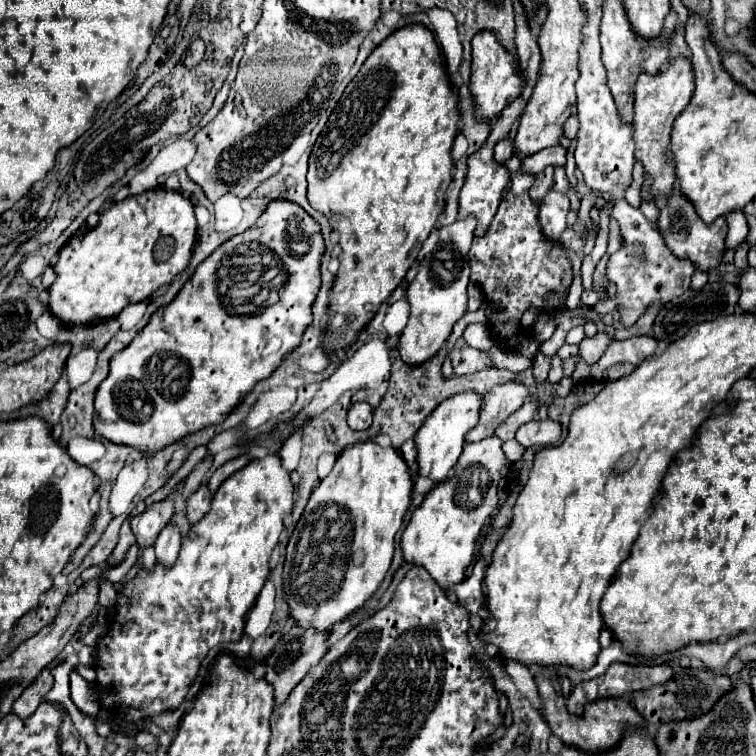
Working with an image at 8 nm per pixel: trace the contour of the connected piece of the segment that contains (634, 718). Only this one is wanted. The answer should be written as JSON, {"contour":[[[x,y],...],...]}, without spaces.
{"contour":[[[533,666],[533,678],[535,678],[537,690],[539,690],[539,698],[543,702],[543,718],[549,724],[549,728],[553,730],[553,734],[559,736],[563,740],[563,744],[567,744],[567,746],[575,746],[585,752],[603,752],[603,750],[613,748],[619,742],[621,732],[627,724],[645,726],[645,720],[629,704],[627,698],[595,700],[585,706],[583,716],[571,716],[565,708],[565,696],[561,692],[561,682],[559,682],[555,668],[553,666]]]}

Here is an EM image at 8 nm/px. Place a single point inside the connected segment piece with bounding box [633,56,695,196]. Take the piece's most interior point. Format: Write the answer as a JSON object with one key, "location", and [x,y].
{"location":[659,97]}

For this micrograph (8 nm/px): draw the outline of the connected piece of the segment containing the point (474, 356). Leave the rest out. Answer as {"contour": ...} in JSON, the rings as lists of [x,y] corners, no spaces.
{"contour":[[[465,346],[463,350],[453,348],[449,350],[447,356],[451,358],[455,374],[473,374],[477,370],[485,370],[487,366],[493,366],[493,362],[487,358],[485,352],[471,346]]]}

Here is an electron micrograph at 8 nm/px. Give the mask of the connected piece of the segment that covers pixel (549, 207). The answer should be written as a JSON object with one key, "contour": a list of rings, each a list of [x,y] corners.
{"contour":[[[551,190],[541,206],[539,206],[539,222],[541,228],[545,232],[545,238],[551,242],[559,242],[563,230],[569,226],[567,218],[569,218],[569,198],[563,194],[557,194],[555,190]]]}

